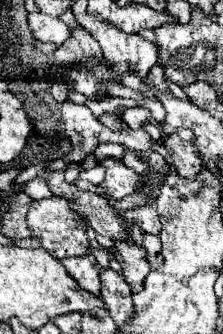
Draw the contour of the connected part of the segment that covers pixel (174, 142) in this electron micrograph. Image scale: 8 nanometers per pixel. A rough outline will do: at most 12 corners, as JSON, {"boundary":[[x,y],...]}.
{"boundary":[[191,131],[173,133],[163,145],[183,179],[201,171]]}

